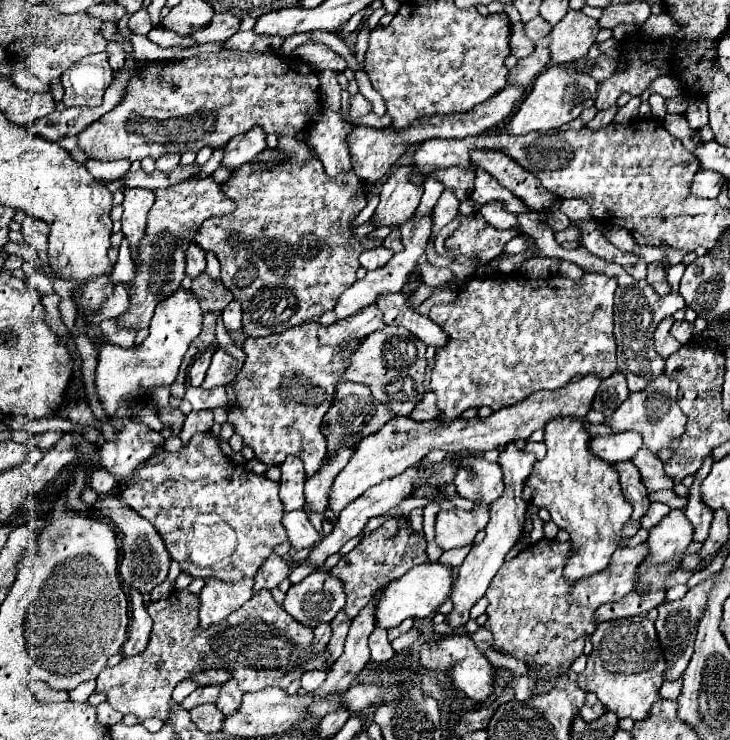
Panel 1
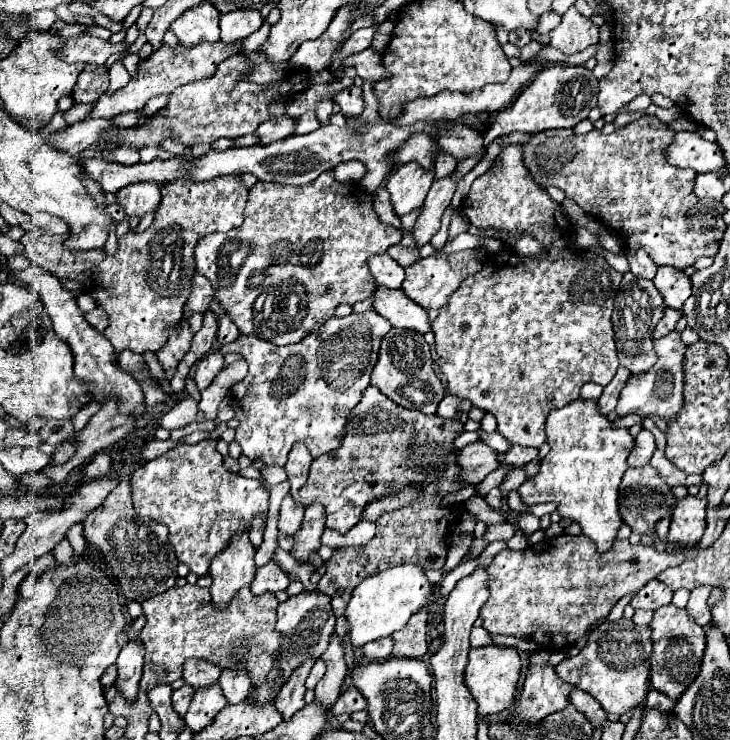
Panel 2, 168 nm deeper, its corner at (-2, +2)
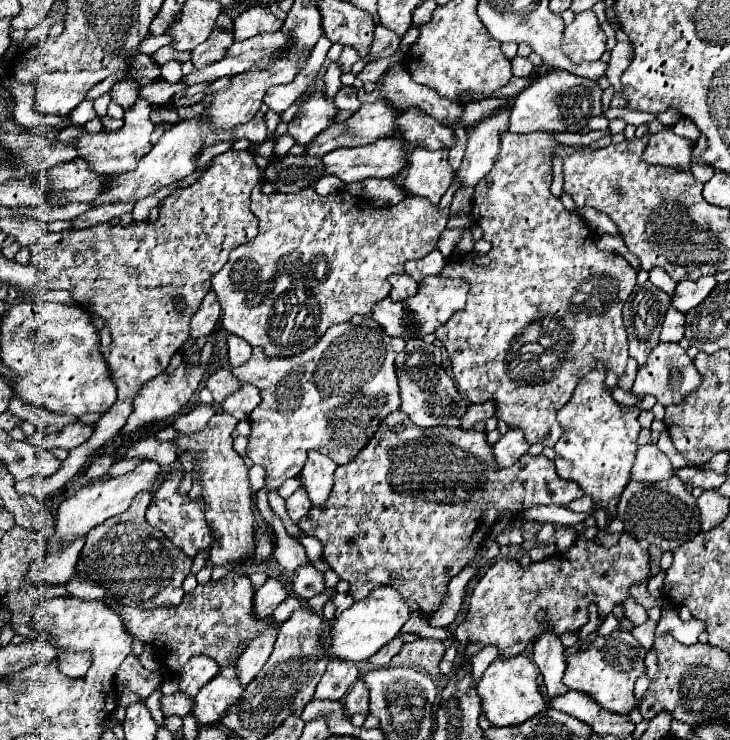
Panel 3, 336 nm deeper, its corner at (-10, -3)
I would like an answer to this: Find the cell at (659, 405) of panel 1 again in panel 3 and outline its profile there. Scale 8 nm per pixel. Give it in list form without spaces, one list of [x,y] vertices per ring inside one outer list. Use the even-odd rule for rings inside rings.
[[[659,342],[653,352],[649,354],[647,366],[639,368],[635,384],[631,388],[631,394],[637,398],[645,398],[645,396],[655,396],[659,404],[663,404],[665,408],[671,404],[683,404],[685,398],[697,390],[703,384],[701,374],[697,374],[697,368],[693,366],[693,360],[687,356],[685,348],[681,348],[679,344],[671,342],[671,344],[663,344]]]

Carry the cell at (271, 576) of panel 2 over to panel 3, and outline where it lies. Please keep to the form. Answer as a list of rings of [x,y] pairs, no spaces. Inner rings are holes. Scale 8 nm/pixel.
[[[267,578],[267,582],[255,592],[255,614],[259,616],[269,616],[273,610],[289,598],[287,584],[283,584],[277,578]]]

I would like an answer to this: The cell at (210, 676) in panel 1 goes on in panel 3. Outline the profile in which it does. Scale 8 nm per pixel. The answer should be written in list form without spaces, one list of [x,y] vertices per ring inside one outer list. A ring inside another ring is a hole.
[[[191,658],[187,662],[187,666],[183,666],[183,674],[181,674],[181,692],[189,694],[191,698],[197,696],[197,692],[219,674],[219,666],[215,666],[215,662],[211,662],[211,658]]]

